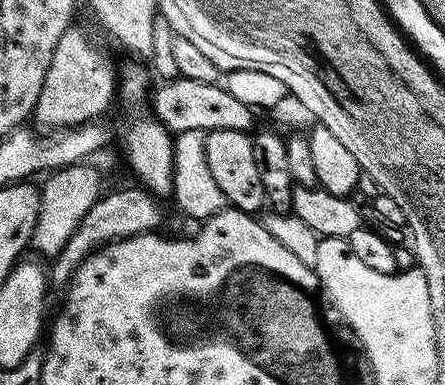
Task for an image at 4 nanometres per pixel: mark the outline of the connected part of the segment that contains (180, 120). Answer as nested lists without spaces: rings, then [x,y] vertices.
[[[175,76],[171,85],[162,89],[162,94],[154,101],[157,120],[161,121],[171,134],[198,135],[212,129],[227,129],[241,133],[253,130],[255,110],[240,103],[240,99],[228,95],[228,91],[218,83],[196,83],[196,79]]]

